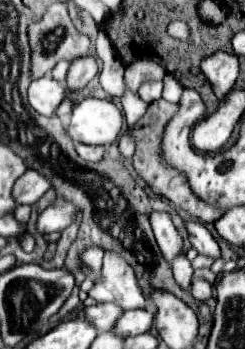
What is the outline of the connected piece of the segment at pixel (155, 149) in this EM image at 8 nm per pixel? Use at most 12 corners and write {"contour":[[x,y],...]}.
{"contour":[[157,100],[133,126],[137,174],[205,224],[221,210],[193,196],[161,148],[179,104]]}

